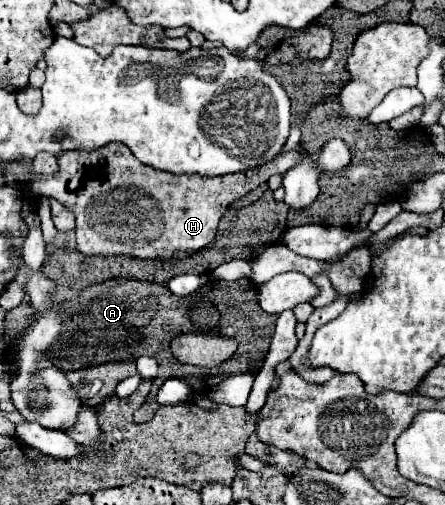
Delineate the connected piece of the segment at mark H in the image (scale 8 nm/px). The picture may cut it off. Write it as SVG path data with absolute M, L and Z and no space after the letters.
M112 142L100 150L80 152L70 150L58 156L58 172L52 176L42 176L40 182L34 186L36 194L44 194L48 198L56 198L62 202L74 216L76 216L76 248L82 254L90 256L110 256L110 254L124 254L136 256L140 260L178 260L188 258L196 250L208 246L220 222L220 216L226 212L230 202L242 198L258 184L266 182L272 174L286 174L296 162L300 162L302 150L282 150L274 160L260 168L234 172L228 176L188 176L188 174L172 174L164 170L156 170L152 166L142 164L132 156L126 144Z

